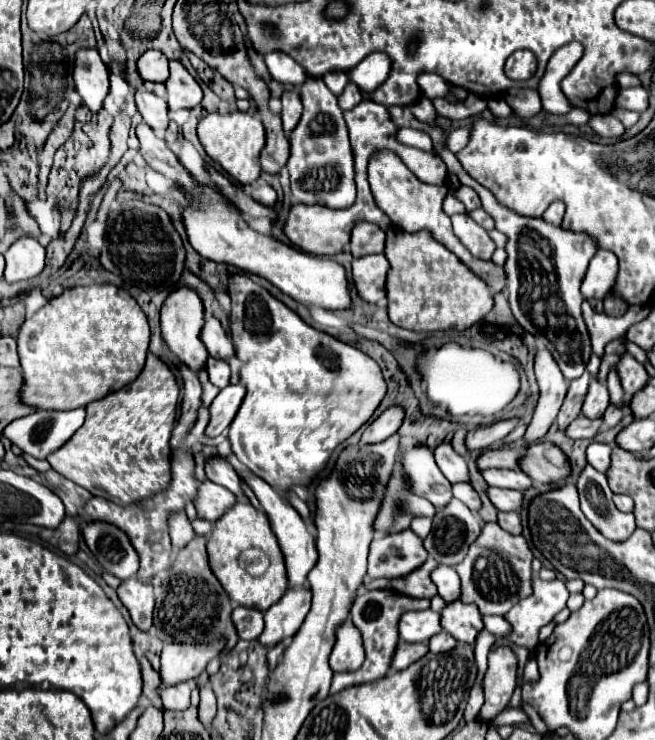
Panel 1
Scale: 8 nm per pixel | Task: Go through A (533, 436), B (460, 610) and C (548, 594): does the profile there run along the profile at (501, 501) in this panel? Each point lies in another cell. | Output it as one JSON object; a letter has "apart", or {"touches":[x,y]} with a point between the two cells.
{"A":"apart","B":"apart","C":"apart"}

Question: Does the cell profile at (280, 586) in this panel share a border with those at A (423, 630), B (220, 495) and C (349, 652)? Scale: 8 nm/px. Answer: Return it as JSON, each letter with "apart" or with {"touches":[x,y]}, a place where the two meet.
{"A":"apart","B":{"touches":[225,512]},"C":"apart"}

